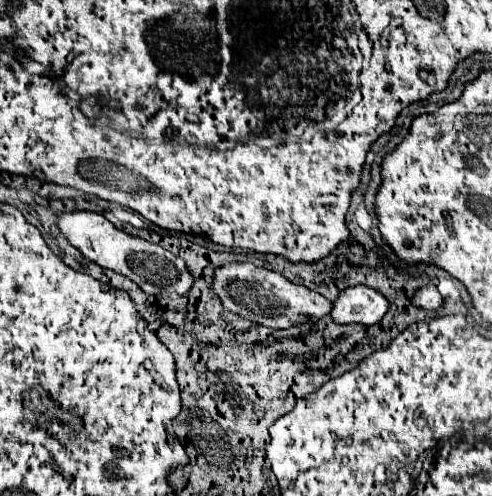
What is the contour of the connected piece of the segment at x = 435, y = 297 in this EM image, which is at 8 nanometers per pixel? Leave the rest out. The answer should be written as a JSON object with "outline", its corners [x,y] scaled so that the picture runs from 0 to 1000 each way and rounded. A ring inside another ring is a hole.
{"outline":[[[868,575],[846,587],[835,609],[841,617],[860,619],[860,623],[892,623],[900,615],[900,599],[892,595],[884,575]]]}

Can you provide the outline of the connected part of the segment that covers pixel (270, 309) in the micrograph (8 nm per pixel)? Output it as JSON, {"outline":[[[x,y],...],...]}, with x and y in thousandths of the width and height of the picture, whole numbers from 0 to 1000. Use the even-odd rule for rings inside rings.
{"outline":[[[457,530],[437,538],[429,587],[461,627],[551,663],[587,663],[596,655],[644,647],[673,627],[673,607],[665,607],[648,591],[616,575],[596,575],[575,554],[518,538],[514,530]]]}

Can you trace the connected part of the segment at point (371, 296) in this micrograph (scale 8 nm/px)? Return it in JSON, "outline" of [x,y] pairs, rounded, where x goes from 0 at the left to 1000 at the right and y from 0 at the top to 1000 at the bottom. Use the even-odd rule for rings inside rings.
{"outline":[[[722,575],[689,591],[685,607],[677,607],[677,627],[669,631],[669,639],[689,655],[762,655],[778,643],[787,619],[791,611],[770,587],[746,575]]]}

